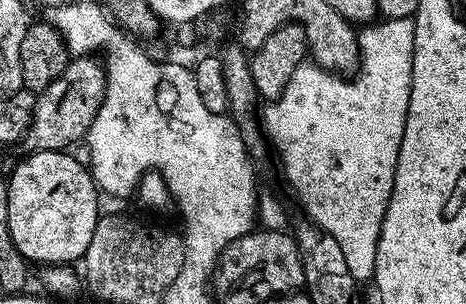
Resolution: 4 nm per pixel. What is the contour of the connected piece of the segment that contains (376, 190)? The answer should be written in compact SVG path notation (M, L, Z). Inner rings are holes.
M408 16L395 18L394 20L382 19L378 22L370 23L360 29L357 37L360 48L359 71L352 78L342 78L338 73L326 71L314 62L302 62L293 71L291 78L285 83L285 88L277 95L277 99L266 103L265 113L260 113L259 124L264 135L273 143L273 148L281 152L281 168L285 171L285 180L293 187L295 195L301 199L301 204L305 207L305 212L310 221L322 228L335 242L339 242L339 250L343 250L343 258L347 261L347 270L359 282L372 281L375 270L375 254L379 246L379 234L383 226L383 218L387 214L387 202L391 198L391 190L395 182L395 166L399 162L399 146L403 142L403 130L407 122L407 106L411 102L411 70L413 69L413 43L415 42L415 26Z

